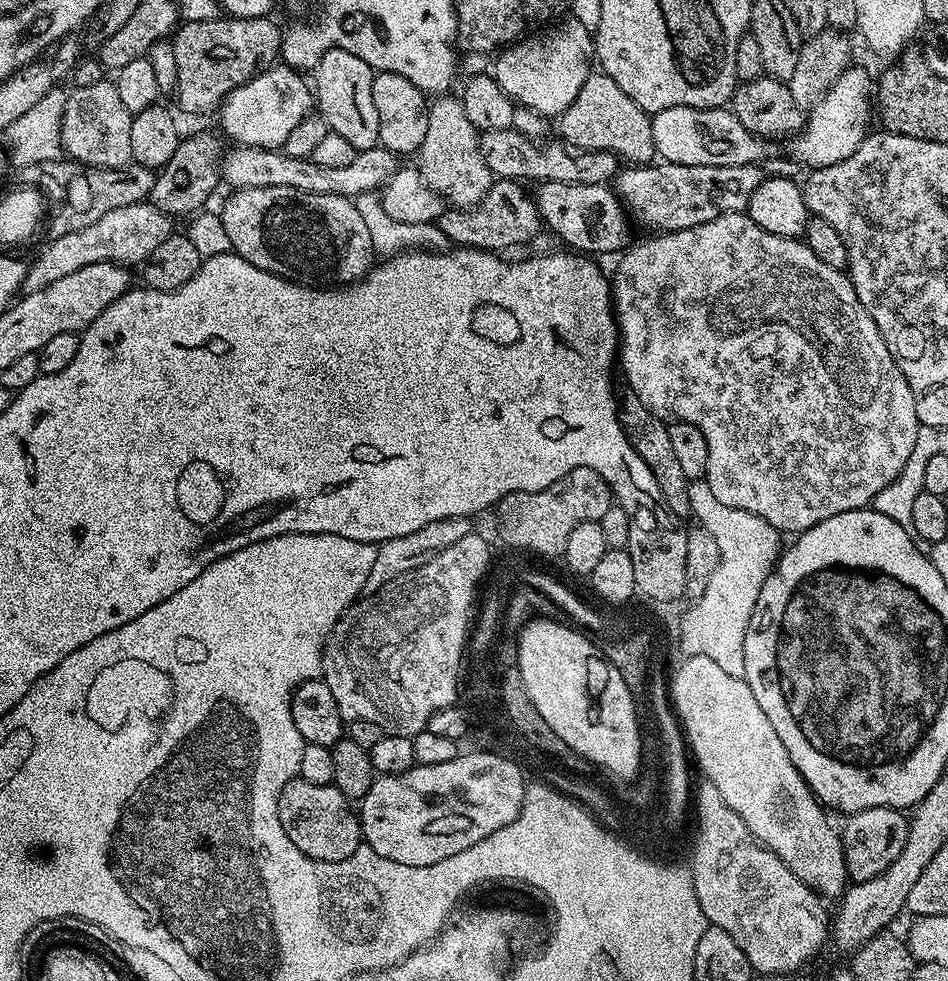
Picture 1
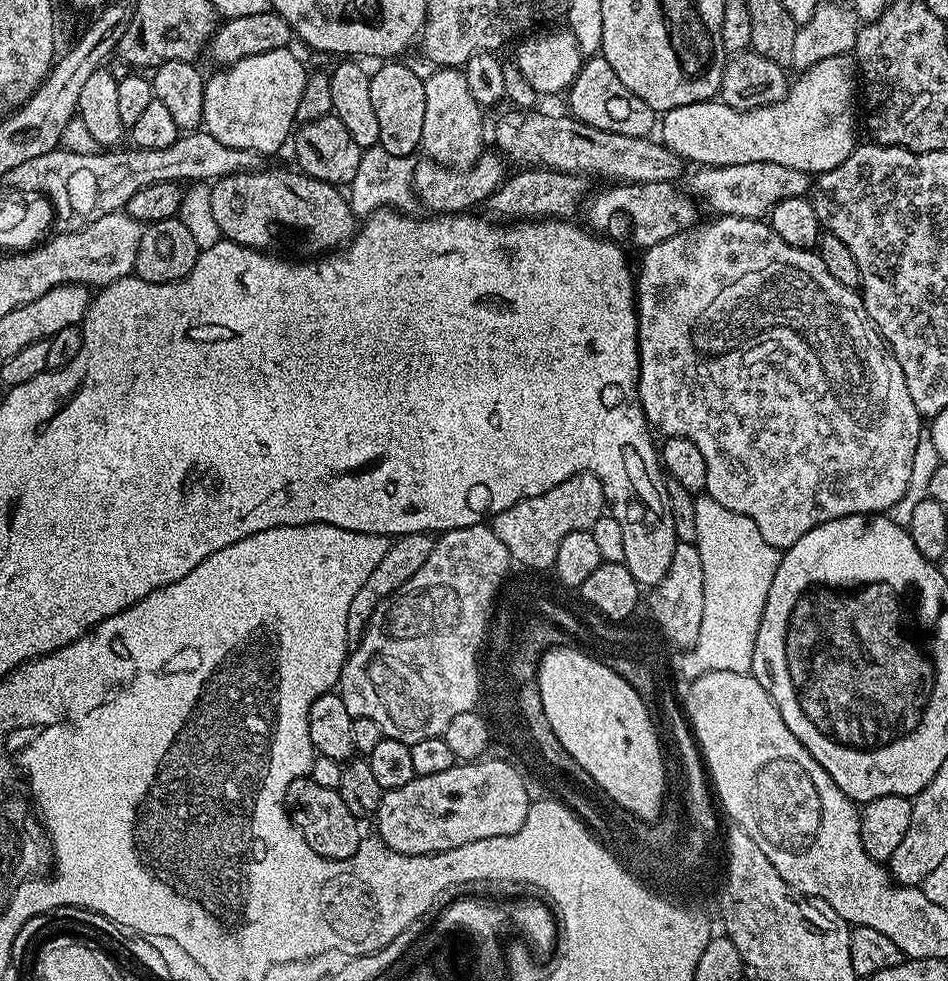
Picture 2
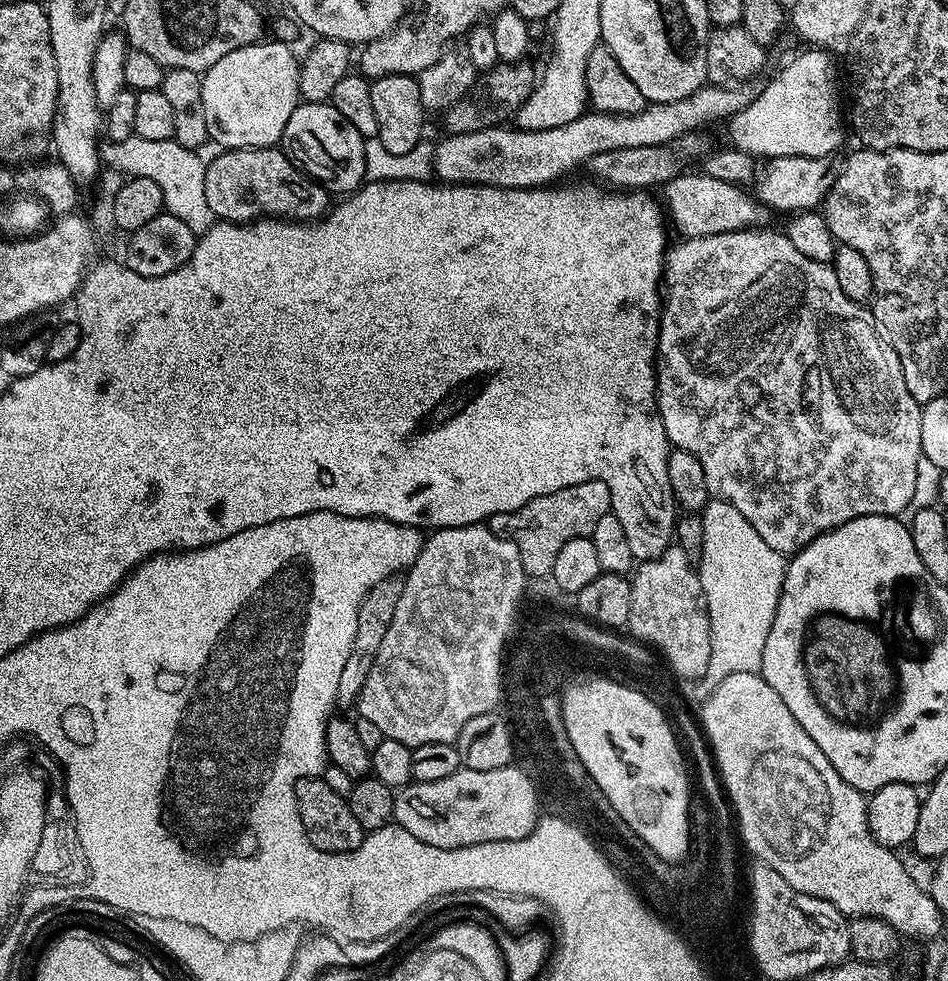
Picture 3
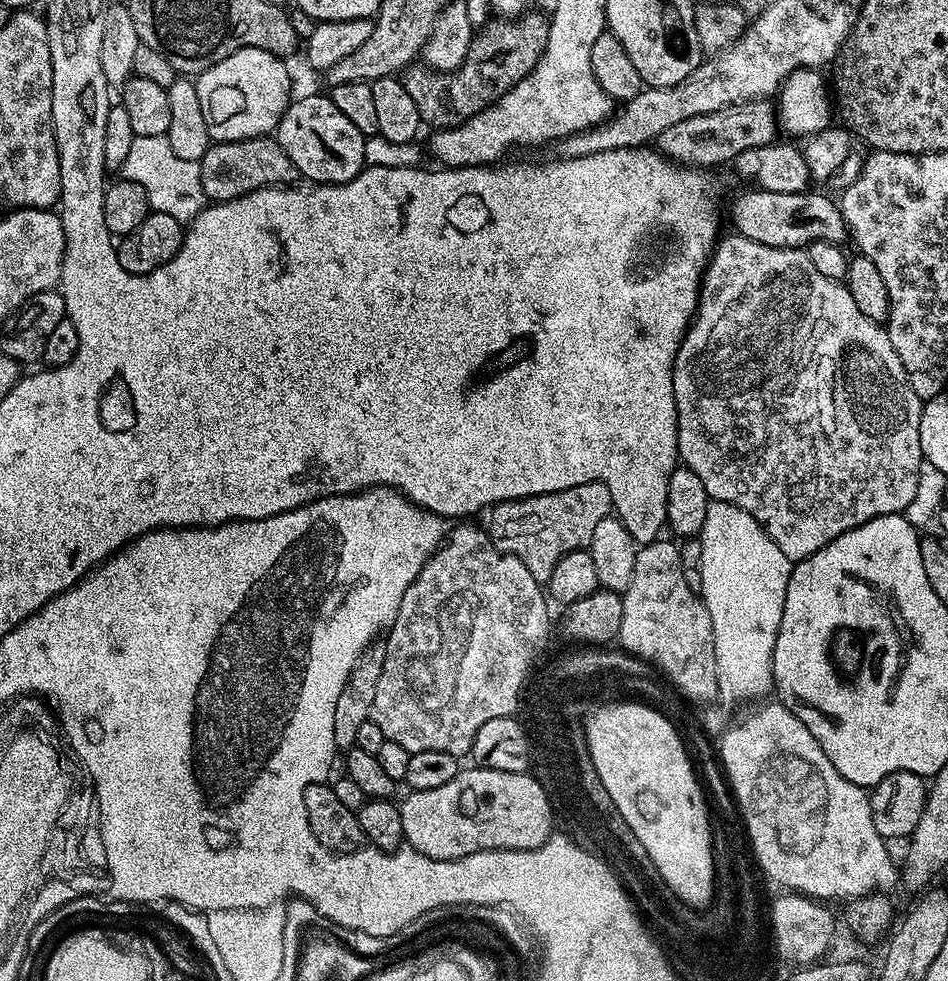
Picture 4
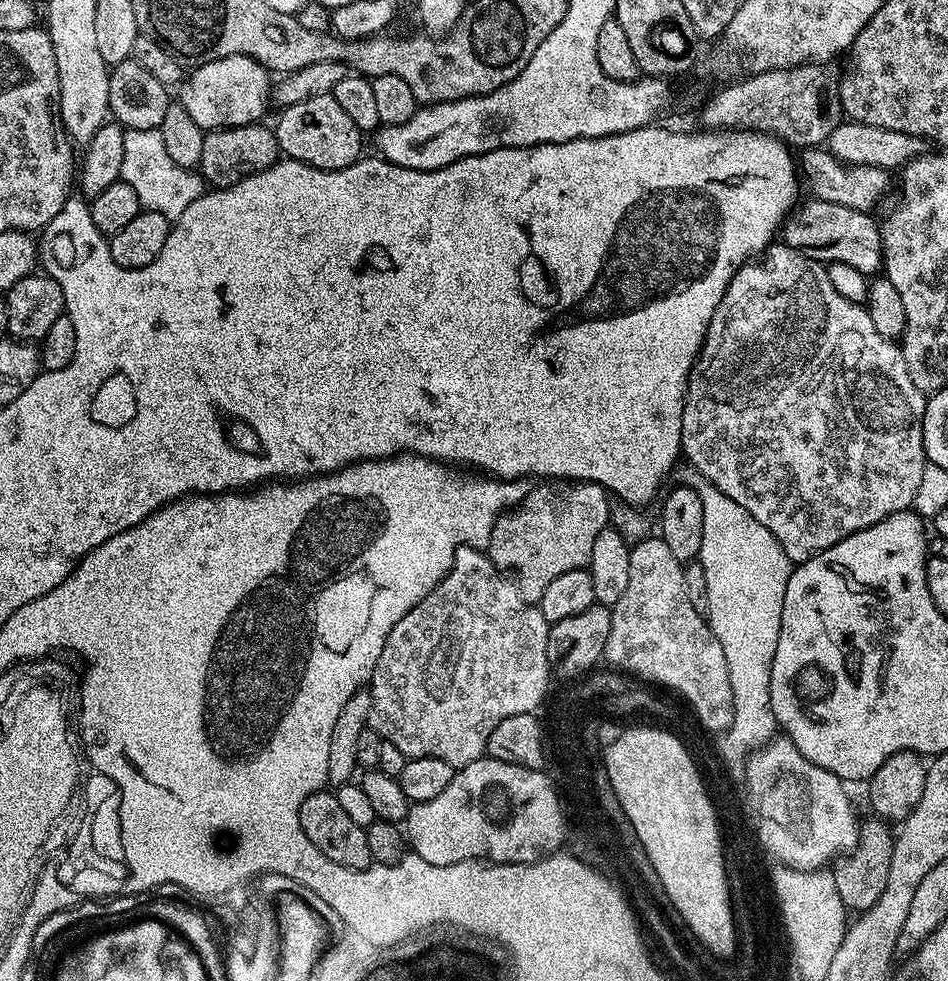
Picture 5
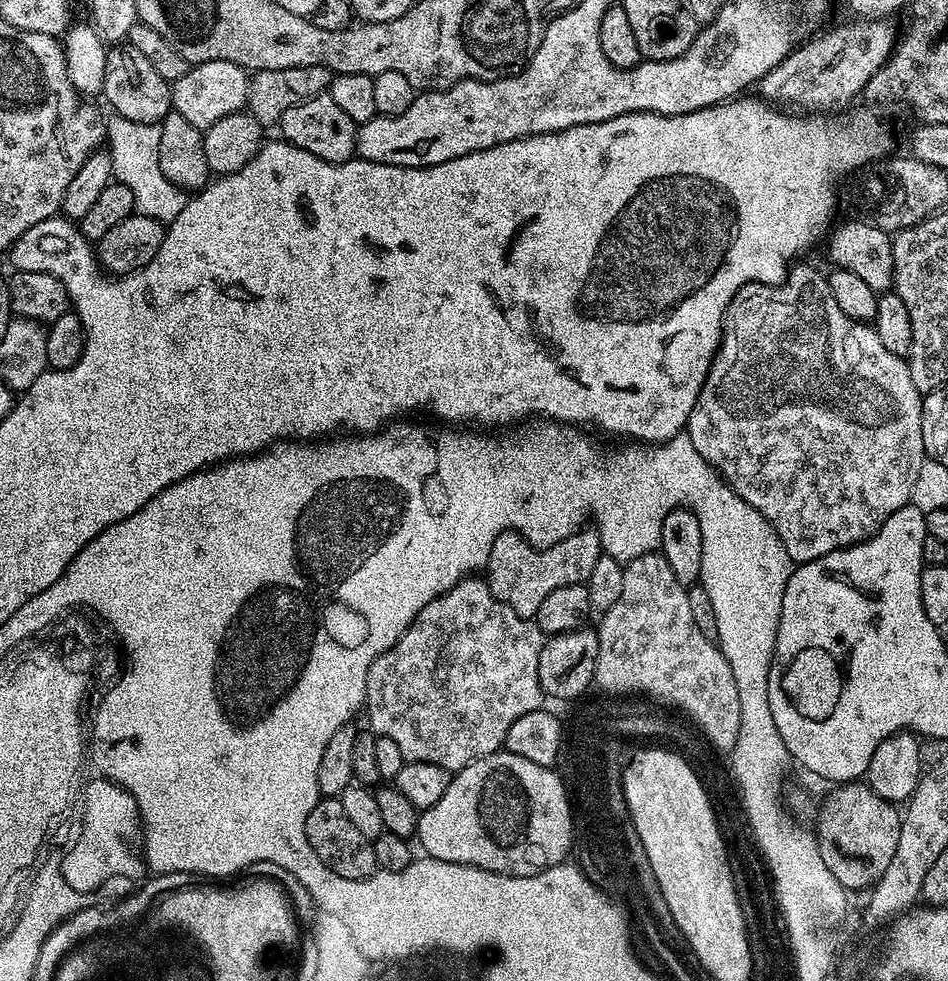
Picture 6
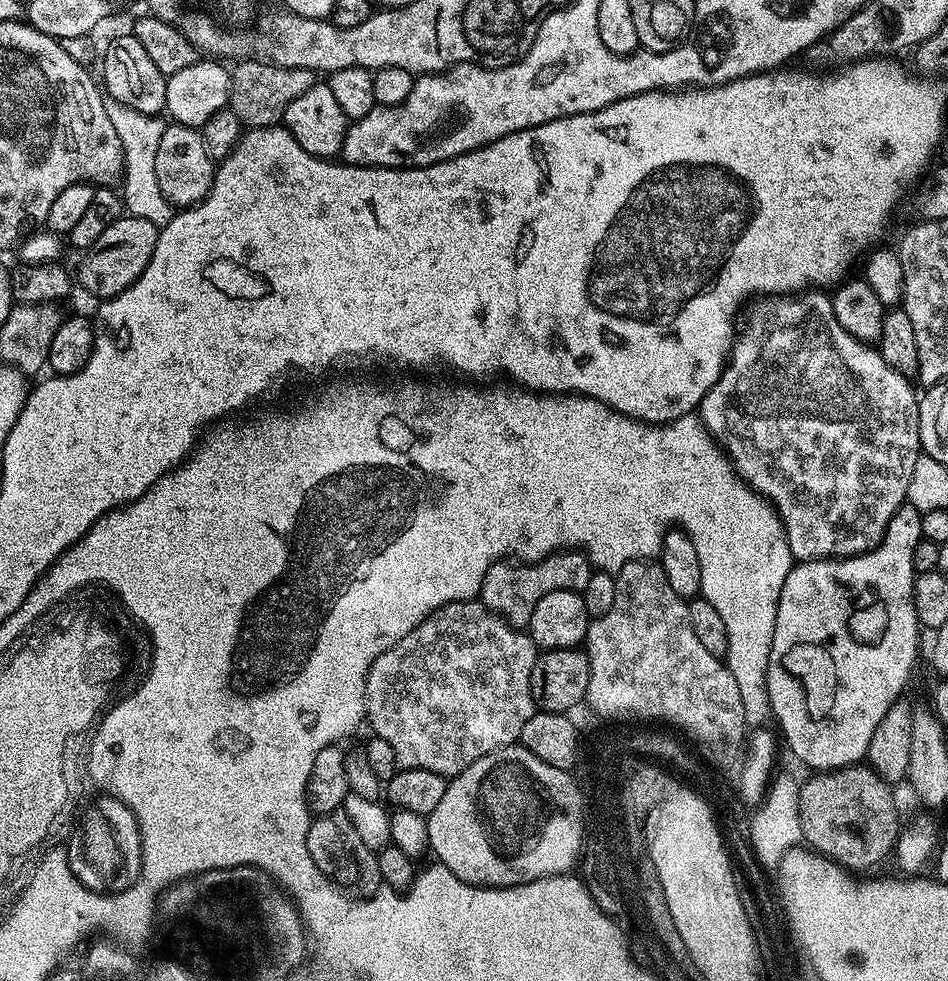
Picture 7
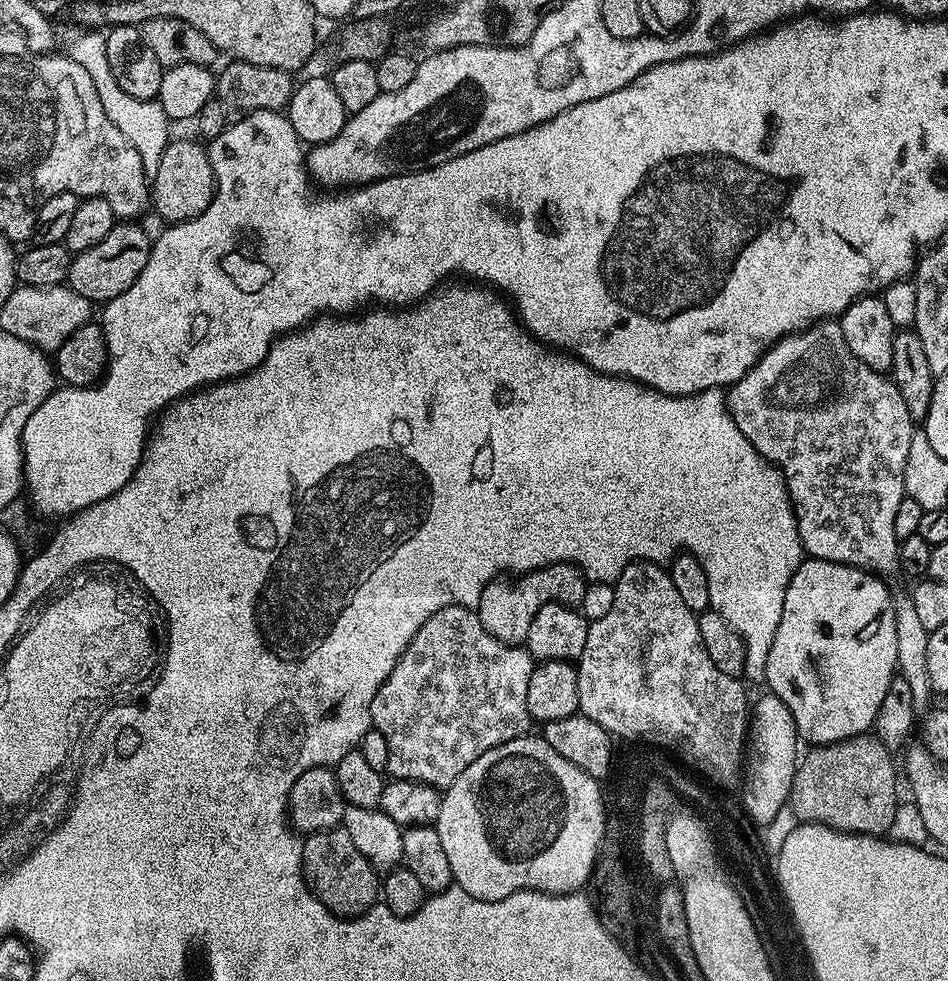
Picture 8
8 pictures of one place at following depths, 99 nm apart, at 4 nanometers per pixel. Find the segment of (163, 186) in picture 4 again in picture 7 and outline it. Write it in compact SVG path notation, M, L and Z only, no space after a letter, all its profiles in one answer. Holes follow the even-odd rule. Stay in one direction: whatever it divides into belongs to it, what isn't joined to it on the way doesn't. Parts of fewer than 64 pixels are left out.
M105 95L104 105L106 115L110 117L110 123L114 125L114 130L118 134L118 142L122 142L124 151L124 174L122 177L122 199L127 215L146 218L146 222L154 222L158 229L165 228L174 215L174 206L164 197L162 190L158 190L158 174L154 174L154 157L158 154L158 142L162 142L162 134L166 127L165 121L160 121L159 115L147 116L122 102L118 102L113 96Z

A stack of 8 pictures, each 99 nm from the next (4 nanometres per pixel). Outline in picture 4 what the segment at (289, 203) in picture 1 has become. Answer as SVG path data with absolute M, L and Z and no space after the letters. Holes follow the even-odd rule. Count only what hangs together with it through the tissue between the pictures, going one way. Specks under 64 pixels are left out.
M271 135L209 143L206 154L198 163L202 174L202 190L212 202L237 200L239 196L259 188L288 186L298 176L290 158L286 158L286 150L282 150L280 143Z

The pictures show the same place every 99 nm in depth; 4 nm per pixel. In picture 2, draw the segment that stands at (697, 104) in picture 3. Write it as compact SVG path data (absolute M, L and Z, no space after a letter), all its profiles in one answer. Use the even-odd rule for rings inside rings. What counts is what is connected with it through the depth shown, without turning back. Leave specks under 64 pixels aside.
M488 150L476 157L471 166L463 170L458 168L447 168L436 164L427 158L416 160L413 172L412 190L415 199L428 207L427 211L432 214L455 214L468 212L475 204L483 205L498 190L498 186L506 178L506 161L503 156L495 151Z

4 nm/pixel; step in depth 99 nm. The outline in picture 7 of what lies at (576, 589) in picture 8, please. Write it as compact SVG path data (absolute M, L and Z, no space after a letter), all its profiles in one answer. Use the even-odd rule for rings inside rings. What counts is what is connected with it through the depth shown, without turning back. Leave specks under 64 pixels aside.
M579 550L557 552L554 556L547 556L545 560L524 562L519 566L512 562L497 562L490 566L490 570L486 570L479 599L485 608L496 613L513 628L524 630L530 622L530 614L534 614L534 606L538 606L538 602L546 598L546 594L551 591L574 591L583 594L593 571L587 555Z

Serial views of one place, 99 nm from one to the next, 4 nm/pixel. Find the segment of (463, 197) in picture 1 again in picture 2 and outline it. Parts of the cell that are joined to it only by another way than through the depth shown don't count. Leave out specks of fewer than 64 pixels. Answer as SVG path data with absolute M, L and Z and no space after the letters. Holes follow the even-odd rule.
M447 66L437 67L432 73L427 73L424 85L426 86L426 115L422 121L422 138L420 148L427 159L447 168L463 169L471 165L476 157L485 151L486 124L484 128L484 116L482 107L474 100L470 89L466 84L466 78L460 68L449 68Z

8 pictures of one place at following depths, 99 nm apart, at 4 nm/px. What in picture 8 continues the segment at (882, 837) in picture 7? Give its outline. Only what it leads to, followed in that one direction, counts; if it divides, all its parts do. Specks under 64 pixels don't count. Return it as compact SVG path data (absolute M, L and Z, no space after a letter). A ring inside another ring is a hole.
M865 734L862 736L855 736L849 740L843 740L841 744L821 744L813 747L803 753L802 759L796 765L796 773L793 776L792 792L790 799L790 807L792 813L796 815L797 821L805 824L821 824L827 828L833 828L839 832L856 832L860 836L879 836L883 837L889 831L891 823L894 819L894 812L898 803L896 797L896 772L898 776L898 764L892 761L894 756L893 749L887 748L885 744L878 739L875 734Z

